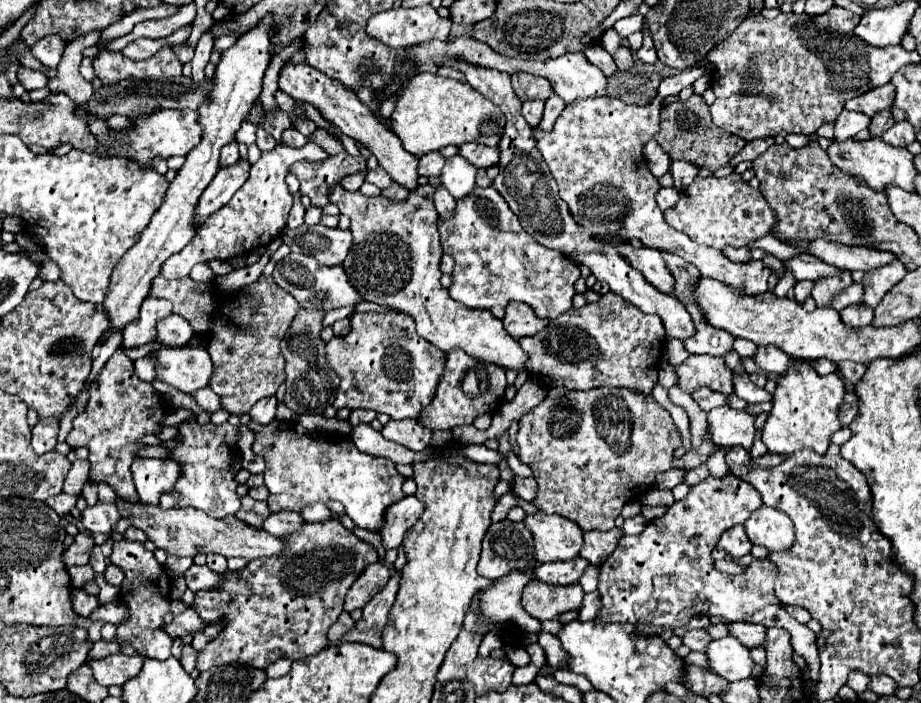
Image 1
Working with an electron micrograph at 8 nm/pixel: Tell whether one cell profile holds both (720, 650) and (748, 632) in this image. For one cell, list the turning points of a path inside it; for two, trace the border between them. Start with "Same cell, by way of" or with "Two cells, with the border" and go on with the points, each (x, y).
Two cells, with the border (730, 636), (736, 637), (741, 643), (743, 643), (745, 647), (748, 647), (750, 649)

